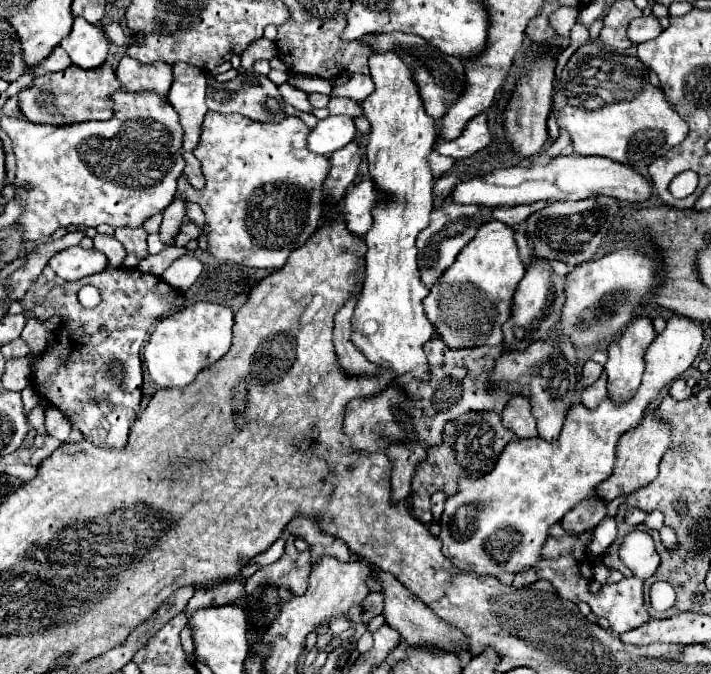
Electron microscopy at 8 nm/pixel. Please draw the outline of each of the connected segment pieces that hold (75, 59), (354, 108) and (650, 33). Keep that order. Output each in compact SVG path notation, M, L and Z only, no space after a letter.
M76 17L72 31L60 41L60 47L68 53L74 65L92 69L106 61L110 41L98 23L88 23L84 17Z
M332 97L328 103L330 115L350 115L350 117L358 117L362 113L362 107L358 101L348 99L348 97Z
M642 15L628 25L628 39L638 45L638 43L652 41L660 31L662 27L654 15Z

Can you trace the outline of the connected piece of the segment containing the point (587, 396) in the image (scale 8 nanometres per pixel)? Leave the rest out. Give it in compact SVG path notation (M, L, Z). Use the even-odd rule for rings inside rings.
M600 377L600 381L592 383L590 387L586 387L586 389L582 391L582 405L588 407L588 409L596 409L606 397L608 397L606 377Z

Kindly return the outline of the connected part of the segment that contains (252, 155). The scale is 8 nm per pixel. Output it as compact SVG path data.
M208 111L206 117L204 117L204 123L202 123L202 135L200 135L200 145L194 149L194 155L196 159L202 163L202 173L206 177L206 187L202 191L194 189L186 179L178 179L178 193L186 199L186 201L194 201L202 207L204 215L206 215L206 237L208 237L208 251L222 259L222 261L232 261L232 263L238 263L238 265L244 265L244 267L262 267L262 269L270 269L270 271L278 271L280 267L284 267L288 255L304 245L312 235L314 231L318 229L320 225L320 217L322 217L322 209L324 209L324 193L322 193L322 187L324 187L324 181L330 173L330 161L328 157L324 155L316 155L308 149L306 145L306 137L312 133L312 129L300 119L300 117L286 117L282 119L280 123L260 123L260 121L254 121L254 119L246 119L244 115L222 115L222 113L216 113L216 111Z

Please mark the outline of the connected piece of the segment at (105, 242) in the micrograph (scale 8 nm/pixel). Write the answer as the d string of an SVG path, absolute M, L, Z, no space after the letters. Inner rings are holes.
M96 235L94 237L94 247L108 257L108 263L112 267L120 267L124 257L126 257L124 245L114 235Z

